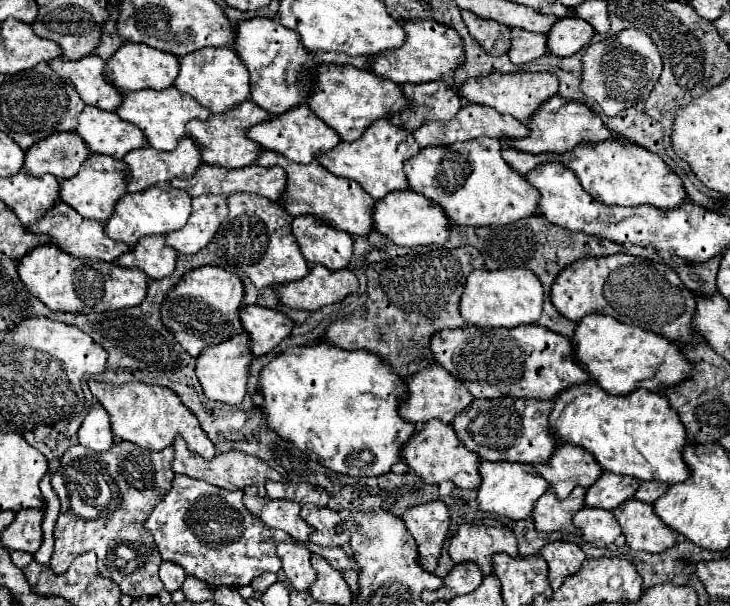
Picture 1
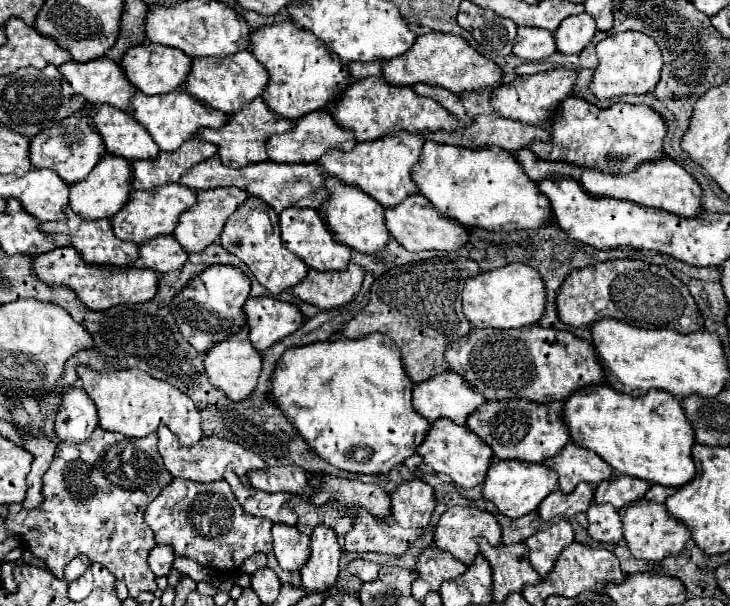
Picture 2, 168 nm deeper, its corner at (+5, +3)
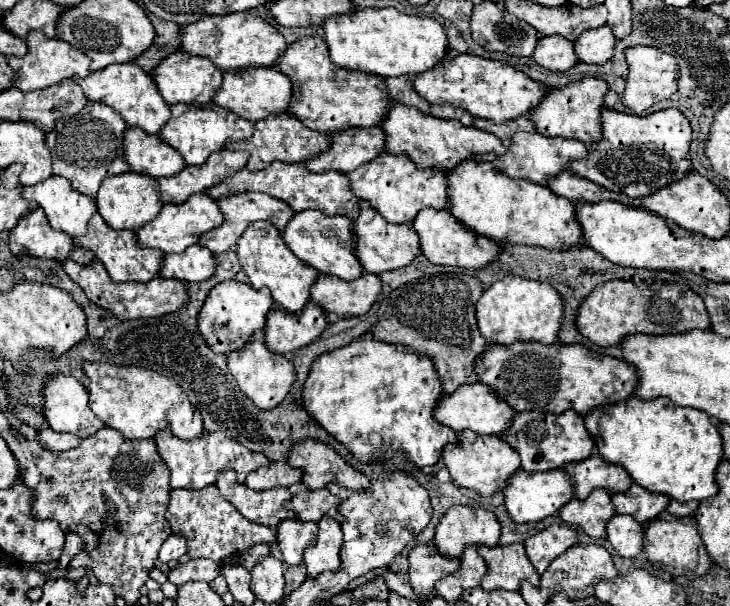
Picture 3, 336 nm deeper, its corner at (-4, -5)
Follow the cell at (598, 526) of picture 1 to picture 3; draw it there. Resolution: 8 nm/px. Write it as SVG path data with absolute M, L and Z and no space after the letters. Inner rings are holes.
M616 514L608 522L608 540L624 558L636 558L644 544L644 528L632 518Z

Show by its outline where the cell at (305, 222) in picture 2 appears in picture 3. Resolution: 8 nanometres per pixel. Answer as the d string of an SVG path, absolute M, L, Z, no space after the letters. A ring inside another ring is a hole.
M304 210L294 214L282 234L286 246L306 264L314 266L320 274L338 276L342 280L356 280L362 276L364 268L356 258L356 242L352 220L346 216L324 216L316 210Z

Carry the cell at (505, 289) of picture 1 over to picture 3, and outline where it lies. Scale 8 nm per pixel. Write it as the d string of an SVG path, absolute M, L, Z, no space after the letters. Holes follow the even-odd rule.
M508 274L506 278L494 282L476 302L476 318L478 318L478 328L482 336L490 344L504 344L510 346L516 340L520 342L540 342L540 344L556 344L558 342L558 332L562 326L562 296L552 288L550 284L544 282L532 282L520 276Z

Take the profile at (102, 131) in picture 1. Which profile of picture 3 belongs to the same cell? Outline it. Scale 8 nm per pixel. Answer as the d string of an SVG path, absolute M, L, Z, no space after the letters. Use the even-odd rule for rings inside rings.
M130 128L124 136L126 162L134 172L144 172L154 178L176 176L186 164L180 152L160 140L160 136L146 134L140 128Z

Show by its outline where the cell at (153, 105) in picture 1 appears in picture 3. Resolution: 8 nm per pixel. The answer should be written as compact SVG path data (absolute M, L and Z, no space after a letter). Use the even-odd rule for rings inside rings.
M174 104L170 106L172 116L160 130L160 138L174 146L186 160L186 164L204 164L212 152L222 150L228 142L246 140L254 134L254 124L232 114L216 104Z

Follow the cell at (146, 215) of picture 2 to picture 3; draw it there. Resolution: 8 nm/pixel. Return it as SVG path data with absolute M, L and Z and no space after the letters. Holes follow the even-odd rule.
M196 194L192 200L186 200L178 206L164 206L160 210L160 216L152 220L152 224L146 224L138 234L138 242L148 248L158 248L162 252L184 252L188 246L198 244L200 236L206 234L212 228L218 228L224 222L222 210L208 194Z

